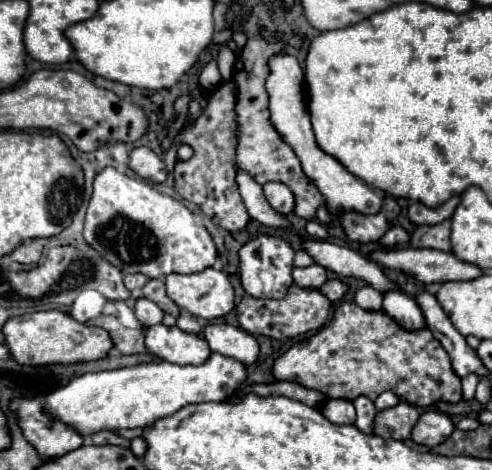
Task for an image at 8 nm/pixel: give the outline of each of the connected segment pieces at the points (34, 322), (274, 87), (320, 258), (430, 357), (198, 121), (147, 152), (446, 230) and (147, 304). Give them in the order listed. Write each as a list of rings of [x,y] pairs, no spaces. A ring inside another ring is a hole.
[[[38,311],[8,319],[8,323],[4,325],[4,335],[12,359],[18,361],[20,365],[32,365],[32,367],[98,361],[106,357],[114,347],[114,343],[110,343],[108,331],[102,331],[102,327],[78,323],[76,319],[70,319],[68,313],[62,311]]]
[[[278,53],[268,59],[268,77],[266,77],[266,93],[268,93],[268,109],[270,109],[270,121],[274,123],[276,131],[282,135],[282,139],[294,149],[294,153],[300,159],[304,175],[314,183],[314,187],[322,193],[326,201],[326,209],[340,219],[342,213],[358,211],[360,215],[372,215],[380,211],[382,199],[376,195],[364,181],[348,173],[334,157],[326,155],[314,139],[310,117],[306,113],[306,91],[304,91],[304,73],[298,65],[294,55]]]
[[[306,239],[302,241],[302,249],[314,259],[314,263],[334,271],[338,277],[356,277],[356,279],[364,279],[370,287],[374,287],[380,293],[386,291],[398,291],[400,287],[390,281],[384,271],[372,263],[370,259],[362,257],[360,253],[330,243],[330,241],[318,241],[318,239]]]
[[[354,301],[340,303],[334,309],[334,317],[326,327],[316,331],[306,341],[296,343],[282,357],[278,357],[272,373],[278,381],[292,381],[304,385],[326,395],[328,399],[336,397],[354,401],[358,395],[364,395],[370,401],[374,401],[380,393],[394,391],[402,401],[422,409],[428,409],[438,401],[462,401],[462,379],[454,375],[450,357],[446,355],[444,347],[432,337],[430,329],[422,327],[418,331],[406,331],[404,327],[398,327],[398,323],[390,319],[390,315],[386,315],[384,311],[366,311],[358,307]]]
[[[222,83],[212,95],[210,101],[206,97],[206,105],[202,107],[196,119],[190,117],[190,101],[192,95],[186,93],[174,101],[174,121],[168,127],[168,133],[162,141],[162,149],[168,151],[174,145],[190,145],[194,155],[184,163],[176,163],[174,167],[174,189],[178,195],[194,205],[200,207],[204,215],[208,215],[218,227],[226,229],[228,233],[238,233],[250,225],[250,215],[238,195],[236,183],[236,111],[234,103],[236,97],[232,95],[228,83]]]
[[[136,147],[130,151],[130,169],[138,173],[142,179],[148,179],[154,183],[164,183],[168,177],[162,157],[158,157],[148,147]]]
[[[450,221],[438,225],[418,225],[412,233],[410,247],[432,247],[440,251],[450,251]]]
[[[146,297],[136,299],[134,313],[136,313],[136,317],[140,319],[140,323],[144,323],[144,325],[148,325],[148,327],[162,323],[162,317],[164,317],[164,311],[162,311],[154,301],[150,301],[150,299],[146,299]]]

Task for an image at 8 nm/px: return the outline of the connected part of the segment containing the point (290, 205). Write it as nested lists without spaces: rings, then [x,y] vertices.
[[[266,183],[264,197],[278,213],[288,215],[294,211],[294,193],[284,183]]]

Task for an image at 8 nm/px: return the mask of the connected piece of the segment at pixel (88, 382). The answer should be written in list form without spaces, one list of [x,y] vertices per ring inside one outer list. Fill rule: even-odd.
[[[212,353],[202,365],[174,365],[168,361],[140,363],[134,367],[84,373],[68,385],[48,393],[44,409],[54,413],[58,421],[74,427],[82,435],[102,429],[120,431],[132,427],[146,427],[162,417],[174,415],[190,403],[226,401],[234,397],[246,381],[246,367],[236,359]]]

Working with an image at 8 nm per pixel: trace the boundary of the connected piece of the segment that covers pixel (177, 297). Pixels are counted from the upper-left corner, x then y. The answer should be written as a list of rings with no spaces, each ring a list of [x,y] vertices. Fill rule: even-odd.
[[[204,269],[202,273],[192,273],[192,275],[178,275],[172,273],[166,277],[166,291],[168,297],[184,311],[188,311],[190,315],[198,317],[198,319],[206,319],[212,321],[216,317],[224,317],[234,309],[234,289],[232,283],[228,281],[228,277],[222,271],[216,269]]]

